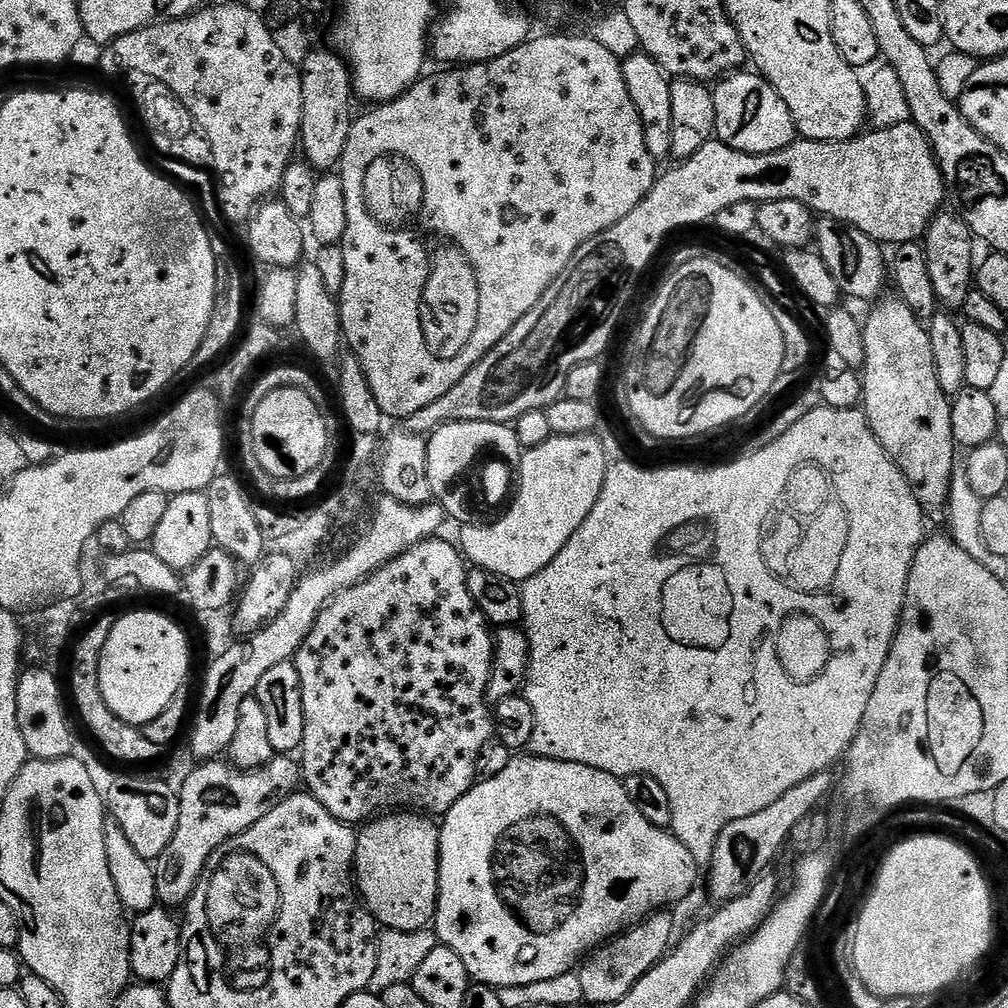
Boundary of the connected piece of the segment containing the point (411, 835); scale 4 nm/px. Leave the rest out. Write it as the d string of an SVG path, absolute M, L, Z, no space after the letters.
M384 814L373 819L364 830L356 838L354 865L354 880L364 907L372 913L377 925L384 928L409 932L429 927L436 919L436 899L440 893L439 827L423 814Z

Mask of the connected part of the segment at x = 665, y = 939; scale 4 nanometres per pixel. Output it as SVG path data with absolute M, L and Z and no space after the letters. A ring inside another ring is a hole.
M668 910L653 912L641 924L636 924L633 928L629 928L627 932L621 932L619 936L601 944L579 965L582 994L589 1005L592 1003L610 1006L614 1002L626 998L626 994L630 994L633 986L659 960L663 960L668 955L674 944L672 931L676 928L670 913L671 911Z

